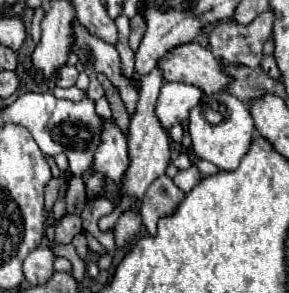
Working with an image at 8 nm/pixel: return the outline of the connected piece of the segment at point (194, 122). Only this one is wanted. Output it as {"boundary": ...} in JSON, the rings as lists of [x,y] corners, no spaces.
{"boundary":[[[222,91],[222,93],[206,95],[190,111],[188,131],[192,137],[192,149],[198,159],[206,159],[214,163],[220,171],[234,171],[252,145],[254,119],[250,115],[250,109],[240,99],[236,99],[228,91]]]}

